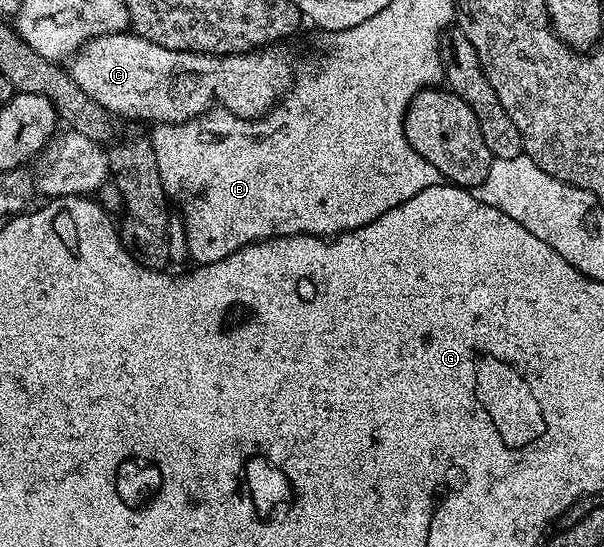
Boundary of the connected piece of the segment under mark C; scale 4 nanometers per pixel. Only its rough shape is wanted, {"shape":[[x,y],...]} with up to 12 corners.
{"shape":[[97,37],[72,64],[119,118],[262,117],[292,79],[264,48],[225,55]]}

